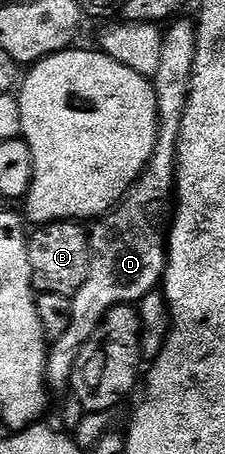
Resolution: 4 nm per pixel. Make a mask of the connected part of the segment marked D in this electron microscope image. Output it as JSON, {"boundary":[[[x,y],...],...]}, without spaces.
{"boundary":[[[174,19],[165,26],[162,35],[162,46],[160,47],[160,67],[156,67],[156,75],[152,78],[152,84],[154,87],[154,94],[156,95],[156,107],[158,108],[158,138],[156,139],[156,147],[154,148],[154,154],[152,159],[144,167],[142,174],[138,176],[138,180],[135,181],[127,193],[124,194],[121,201],[110,210],[109,213],[105,213],[100,218],[97,218],[93,222],[92,228],[89,230],[90,235],[90,266],[88,267],[88,279],[84,279],[84,287],[80,287],[80,291],[75,293],[70,298],[70,306],[72,307],[72,323],[68,323],[68,331],[64,331],[64,335],[60,335],[60,339],[56,339],[48,349],[48,356],[46,358],[46,380],[49,388],[62,389],[71,384],[74,376],[74,364],[78,358],[78,353],[84,347],[84,343],[88,343],[88,339],[92,339],[92,335],[98,330],[102,320],[106,318],[107,313],[114,309],[118,305],[134,305],[138,303],[141,297],[146,297],[154,288],[163,284],[166,276],[166,250],[168,248],[168,230],[172,224],[172,202],[176,197],[176,174],[178,171],[178,140],[180,139],[180,127],[184,123],[184,111],[188,107],[188,95],[190,94],[190,84],[192,83],[192,75],[194,74],[194,64],[196,63],[196,47],[198,46],[198,26],[193,20],[190,21],[178,21],[182,19]]]}

